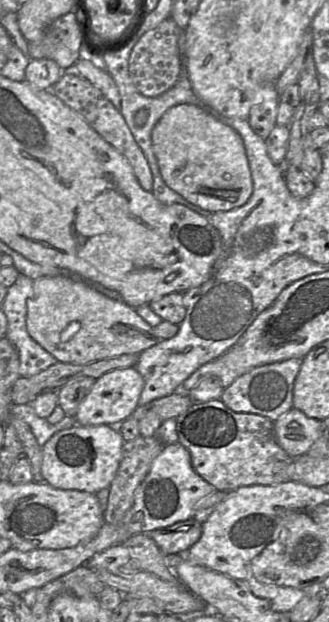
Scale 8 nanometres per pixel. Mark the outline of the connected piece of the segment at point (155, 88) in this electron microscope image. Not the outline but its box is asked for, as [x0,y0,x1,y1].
[128,17,183,97]

